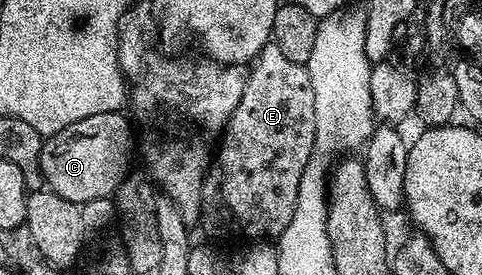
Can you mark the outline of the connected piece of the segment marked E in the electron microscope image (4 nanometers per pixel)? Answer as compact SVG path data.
M271 43L259 51L252 68L246 79L244 95L240 95L240 103L236 111L232 111L226 132L216 146L216 156L204 179L200 218L200 225L206 228L208 236L239 237L242 243L277 239L288 223L292 223L300 177L304 175L304 167L308 167L316 139L316 95L312 95L312 79L306 67L292 63L292 59L287 59L278 45Z

